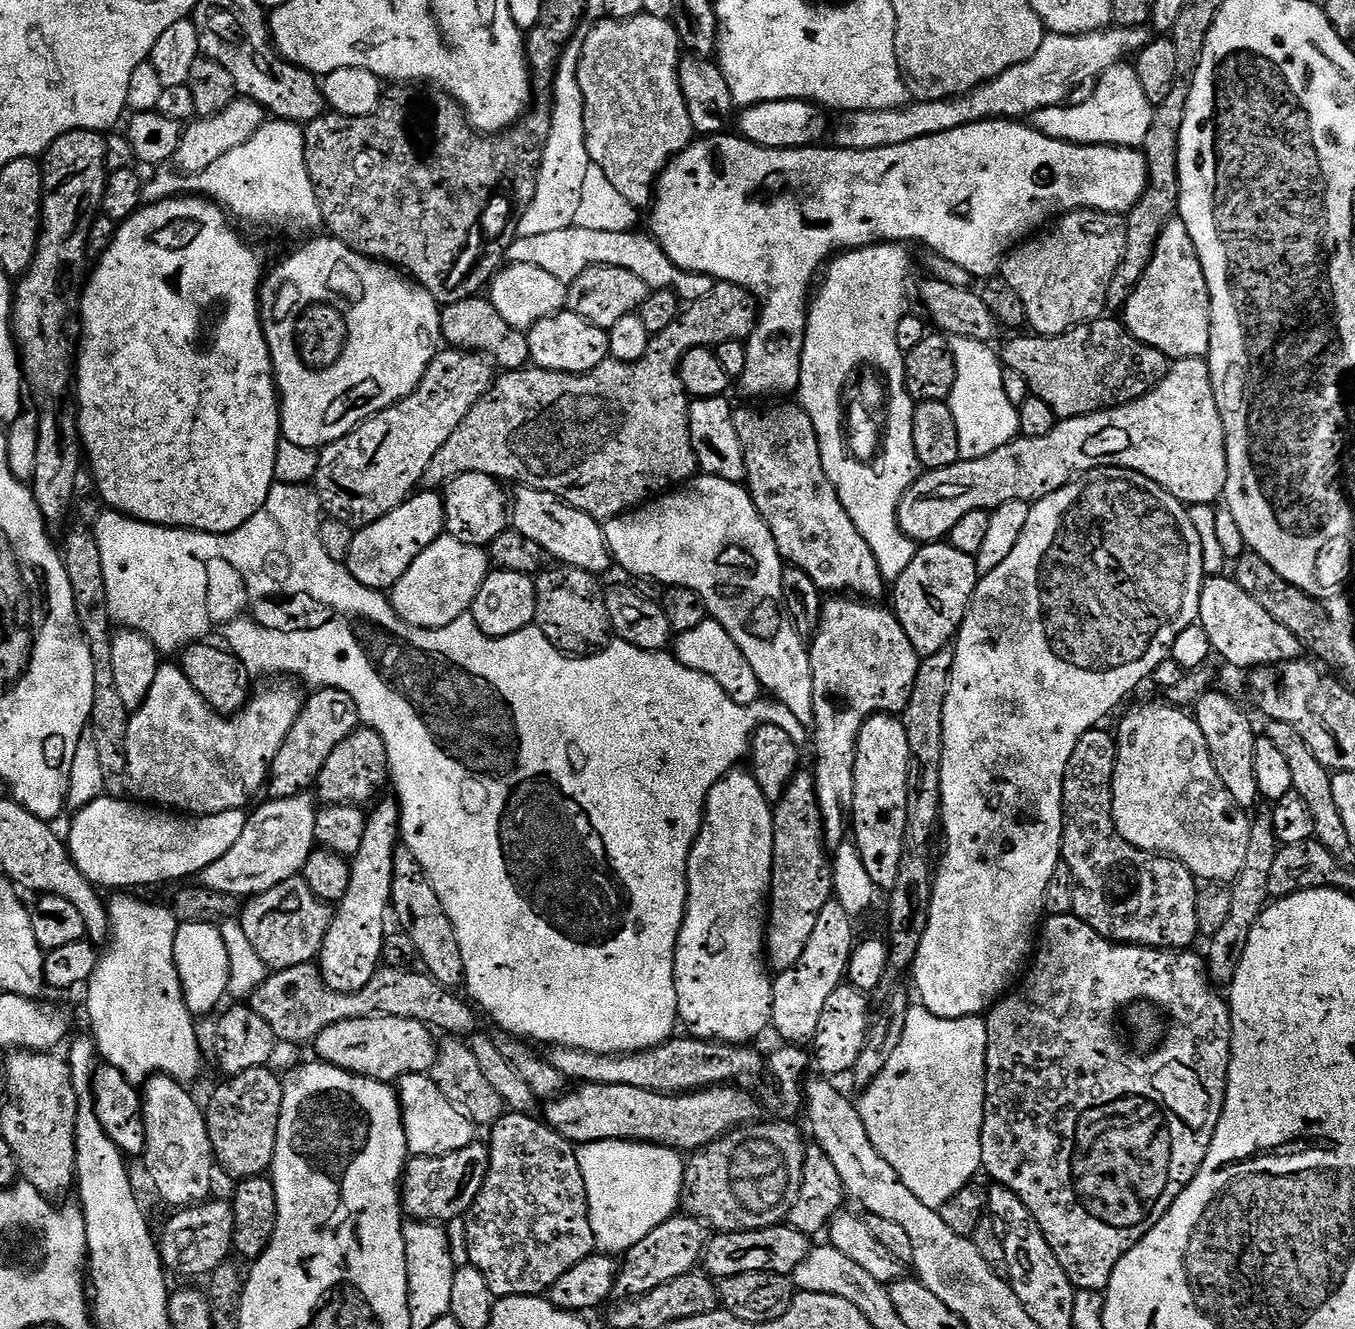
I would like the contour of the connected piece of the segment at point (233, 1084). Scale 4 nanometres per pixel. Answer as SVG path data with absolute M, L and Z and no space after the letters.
M271 1067L246 1070L246 1074L229 1076L212 1092L212 1101L206 1104L208 1133L212 1155L219 1171L233 1176L233 1181L263 1176L271 1169L278 1142L278 1122L284 1101L284 1081L272 1073Z

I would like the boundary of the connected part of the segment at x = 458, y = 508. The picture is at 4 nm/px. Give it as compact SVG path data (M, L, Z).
M475 472L462 474L448 481L443 489L444 527L447 535L466 542L466 546L487 549L498 538L498 534L510 528L510 496L504 493L505 485L490 474Z

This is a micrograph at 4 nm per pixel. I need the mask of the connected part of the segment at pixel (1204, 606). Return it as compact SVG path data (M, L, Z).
M1227 575L1208 576L1200 588L1200 616L1198 622L1212 643L1212 651L1221 656L1232 668L1248 668L1255 670L1277 664L1285 664L1291 660L1299 660L1305 655L1303 644L1282 626L1282 622L1274 622L1246 590L1236 585L1235 579Z

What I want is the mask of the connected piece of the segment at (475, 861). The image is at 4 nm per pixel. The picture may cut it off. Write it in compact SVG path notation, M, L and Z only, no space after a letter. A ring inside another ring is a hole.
M273 484L270 494L266 498L266 502L258 510L258 514L254 514L254 518L247 520L238 530L227 532L224 536L215 536L209 532L193 532L186 528L163 528L160 524L147 524L134 519L133 516L124 516L120 512L104 510L104 513L96 520L94 535L98 542L98 550L102 550L102 572L105 574L106 598L109 600L111 619L117 625L120 623L119 627L121 629L141 632L156 647L156 651L161 654L167 654L167 652L183 653L189 644L203 641L207 637L204 635L213 628L225 640L221 641L246 666L249 677L272 676L277 672L280 675L277 677L280 678L295 678L297 681L305 680L310 686L309 689L312 690L337 688L346 694L350 694L350 698L354 698L354 706L358 706L361 725L375 728L377 734L382 738L382 742L386 742L390 784L391 787L396 787L394 796L400 806L400 840L403 847L408 848L410 854L414 854L414 858L422 866L426 878L430 878L430 886L434 886L434 894L438 894L438 902L442 902L442 910L446 910L446 918L450 918L450 926L454 926L454 934L458 934L458 946L462 950L462 966L464 967L463 987L468 988L469 993L467 992L467 995L470 997L471 1003L481 1009L484 1007L488 1011L489 1018L496 1023L495 1027L497 1029L517 1038L527 1038L532 1042L537 1040L540 1044L548 1044L547 1046L581 1048L582 1050L590 1050L594 1054L606 1054L607 1056L645 1052L647 1048L658 1047L659 1044L664 1043L675 1033L672 1032L675 1028L678 1028L676 1014L678 1010L678 994L674 990L674 958L676 957L678 934L684 921L684 911L688 901L688 859L690 858L690 850L698 838L700 827L704 821L706 798L710 794L712 787L727 772L733 771L739 765L736 763L743 756L745 759L749 755L752 735L756 733L756 729L760 725L782 726L782 730L786 730L786 734L790 734L790 738L794 738L798 742L809 739L809 729L802 722L798 722L798 718L794 718L794 714L790 714L790 710L786 710L786 706L782 706L779 702L773 702L771 699L761 698L754 704L736 704L734 698L730 698L730 694L726 694L726 690L722 690L722 686L718 686L718 682L714 682L714 678L706 678L706 674L698 674L698 670L690 670L686 666L682 666L676 661L675 655L668 650L647 652L638 646L630 646L624 640L613 639L607 647L593 655L573 658L557 650L542 634L540 628L535 626L524 628L520 632L495 640L493 636L487 636L482 634L482 630L478 630L478 626L471 614L454 618L454 622L450 622L450 626L442 626L441 628L415 628L410 626L406 622L402 622L402 618L398 618L391 599L385 593L375 592L373 588L362 586L362 582L358 582L358 578L354 578L354 574L350 574L347 563L330 558L330 554L326 554L320 537L321 519L322 509L318 494L315 487L306 484Z

